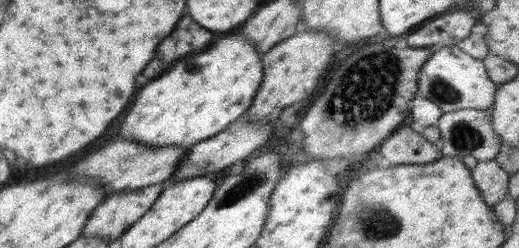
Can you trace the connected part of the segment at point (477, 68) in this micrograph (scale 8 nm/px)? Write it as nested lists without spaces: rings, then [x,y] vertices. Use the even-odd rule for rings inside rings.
[[[457,44],[436,47],[421,65],[417,79],[417,95],[435,103],[443,113],[459,109],[490,110],[495,100],[497,85],[488,77],[482,59],[474,59]]]

